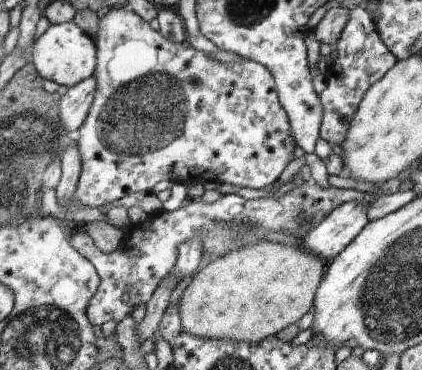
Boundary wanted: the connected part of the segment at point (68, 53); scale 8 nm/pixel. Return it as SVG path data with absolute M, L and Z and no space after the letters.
M74 22L51 24L50 28L37 38L32 48L32 63L44 79L56 81L69 88L95 74L97 44L94 38Z

